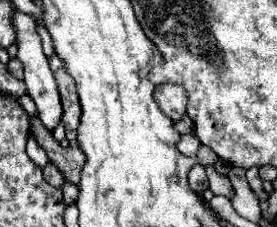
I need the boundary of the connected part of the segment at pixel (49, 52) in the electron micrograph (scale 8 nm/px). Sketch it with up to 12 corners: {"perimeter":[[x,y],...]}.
{"perimeter":[[37,22],[37,34],[47,58],[55,54],[47,28]]}

